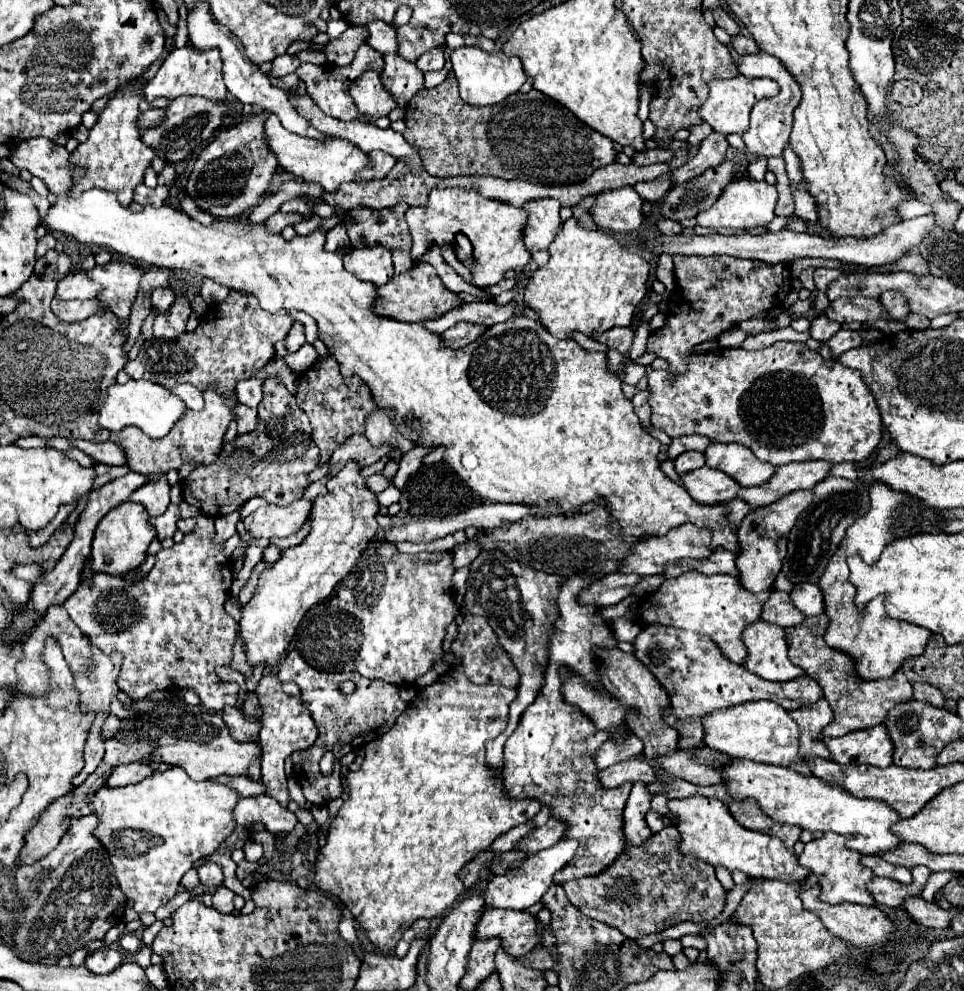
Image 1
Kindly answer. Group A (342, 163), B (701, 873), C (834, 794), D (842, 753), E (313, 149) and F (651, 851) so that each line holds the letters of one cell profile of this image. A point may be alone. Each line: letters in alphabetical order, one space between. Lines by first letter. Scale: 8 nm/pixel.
A E
B F
C
D

